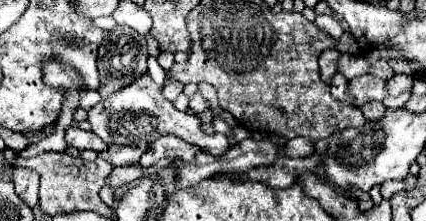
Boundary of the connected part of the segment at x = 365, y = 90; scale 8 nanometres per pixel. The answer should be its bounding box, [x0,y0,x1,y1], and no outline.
[347,75,387,107]

